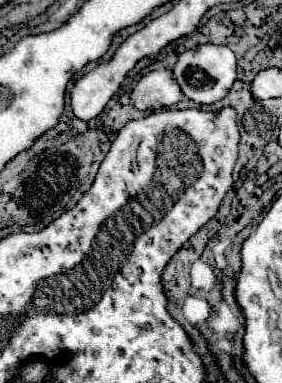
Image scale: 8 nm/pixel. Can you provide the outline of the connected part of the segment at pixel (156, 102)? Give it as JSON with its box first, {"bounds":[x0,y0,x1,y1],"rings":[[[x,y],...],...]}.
{"bounds":[131,70,183,110],"rings":[[[155,70],[139,80],[131,92],[131,104],[137,110],[161,110],[177,104],[183,98],[171,70]]]}

